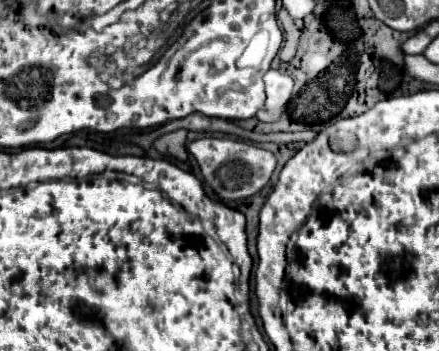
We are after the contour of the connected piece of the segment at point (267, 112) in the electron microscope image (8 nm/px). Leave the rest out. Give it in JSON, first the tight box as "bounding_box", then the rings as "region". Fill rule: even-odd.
{"bounding_box":[256,70,294,122],"region":[[[268,70],[264,74],[264,84],[266,84],[266,102],[264,102],[264,108],[256,114],[256,118],[260,122],[276,122],[288,100],[292,98],[292,86],[294,86],[294,80],[278,70]]]}

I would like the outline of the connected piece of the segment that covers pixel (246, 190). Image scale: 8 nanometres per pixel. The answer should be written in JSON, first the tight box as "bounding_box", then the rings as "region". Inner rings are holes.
{"bounding_box":[188,138,276,200],"region":[[[200,138],[190,142],[188,150],[196,158],[204,182],[214,190],[214,194],[220,200],[242,200],[260,192],[276,168],[274,154],[264,148],[258,148],[250,141],[232,138]]]}

